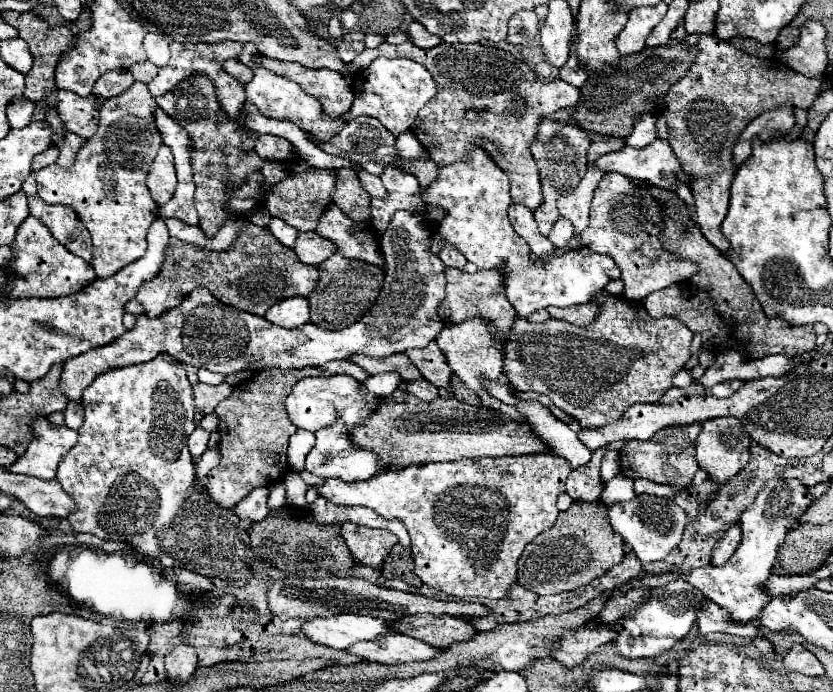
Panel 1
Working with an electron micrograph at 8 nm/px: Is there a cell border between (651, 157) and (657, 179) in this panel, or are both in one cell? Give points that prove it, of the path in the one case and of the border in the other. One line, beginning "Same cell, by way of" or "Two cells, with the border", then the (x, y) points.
Same cell, by way of (654, 168)

